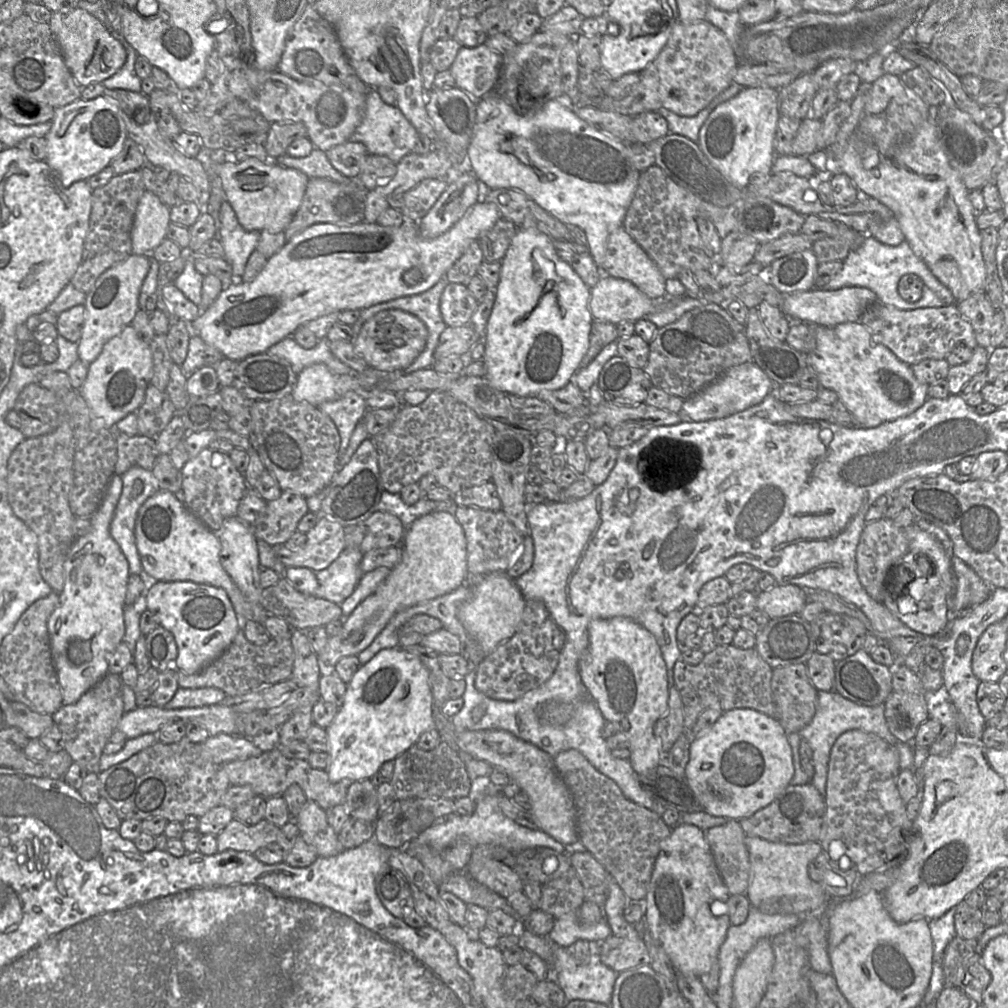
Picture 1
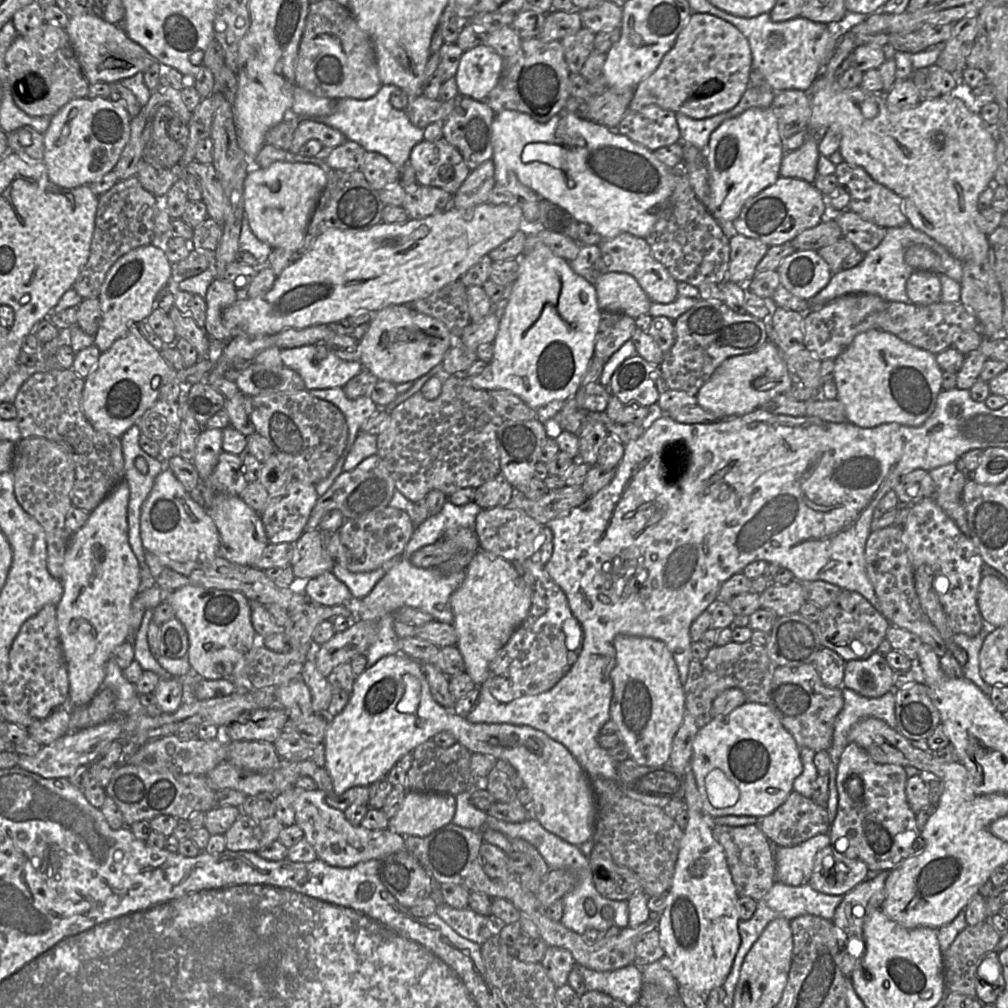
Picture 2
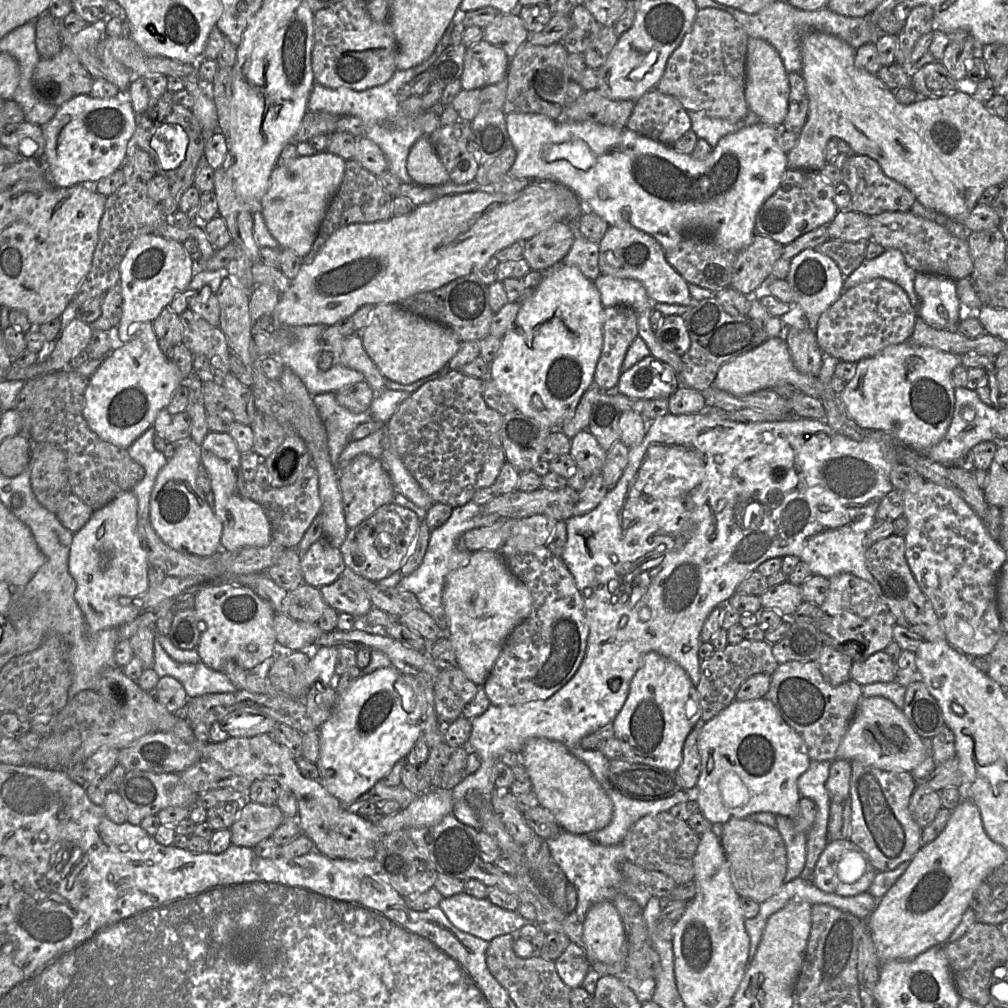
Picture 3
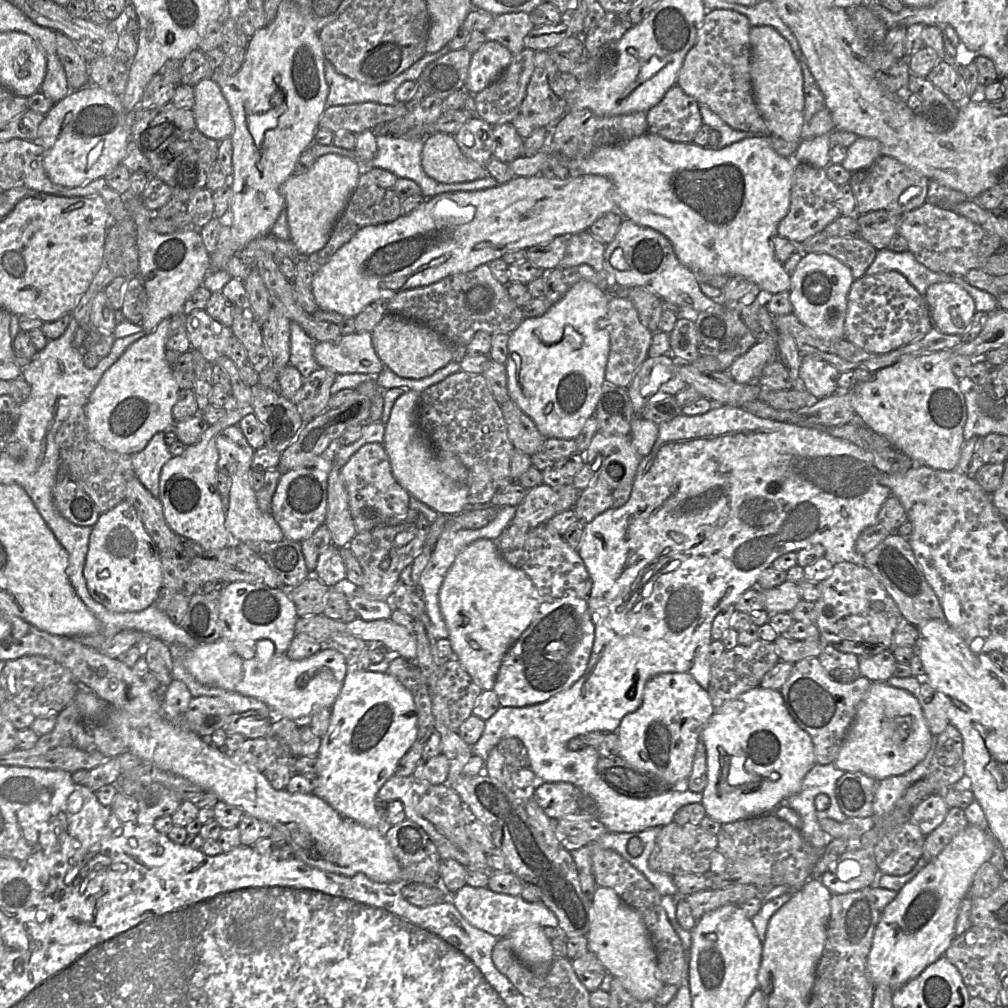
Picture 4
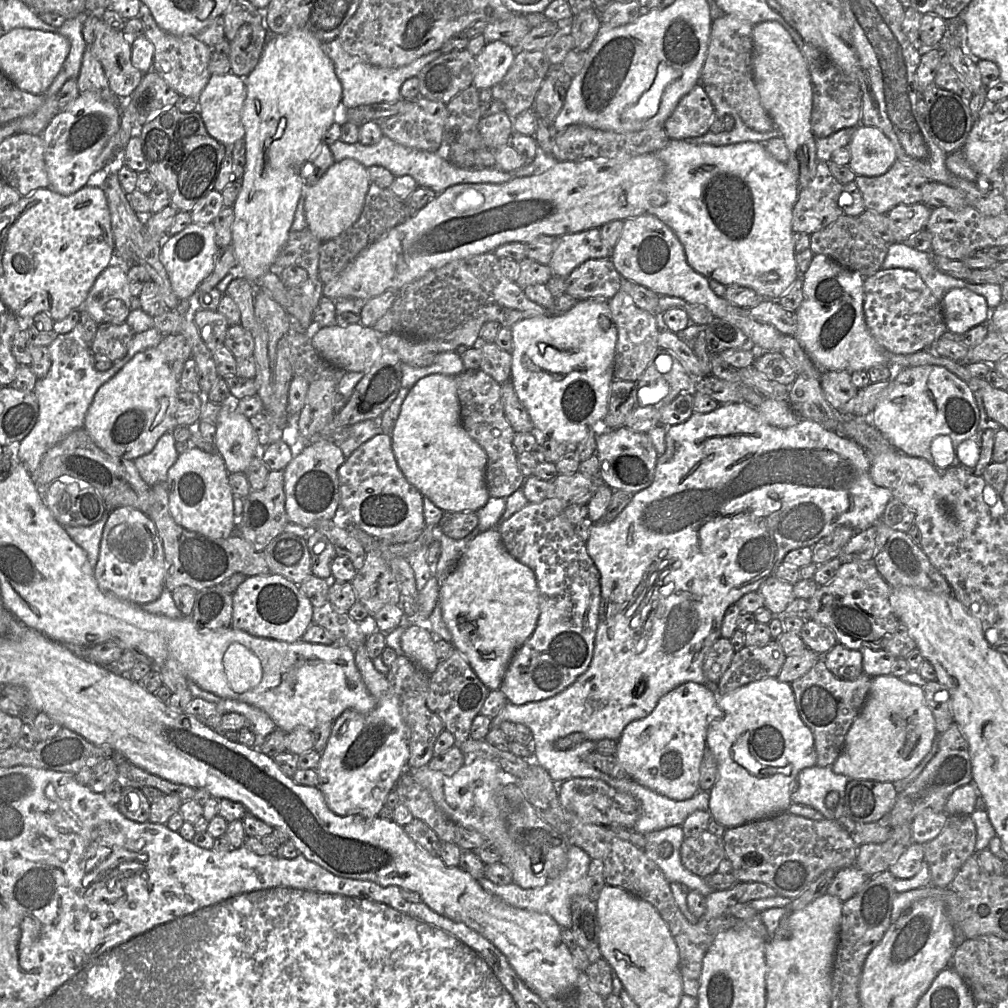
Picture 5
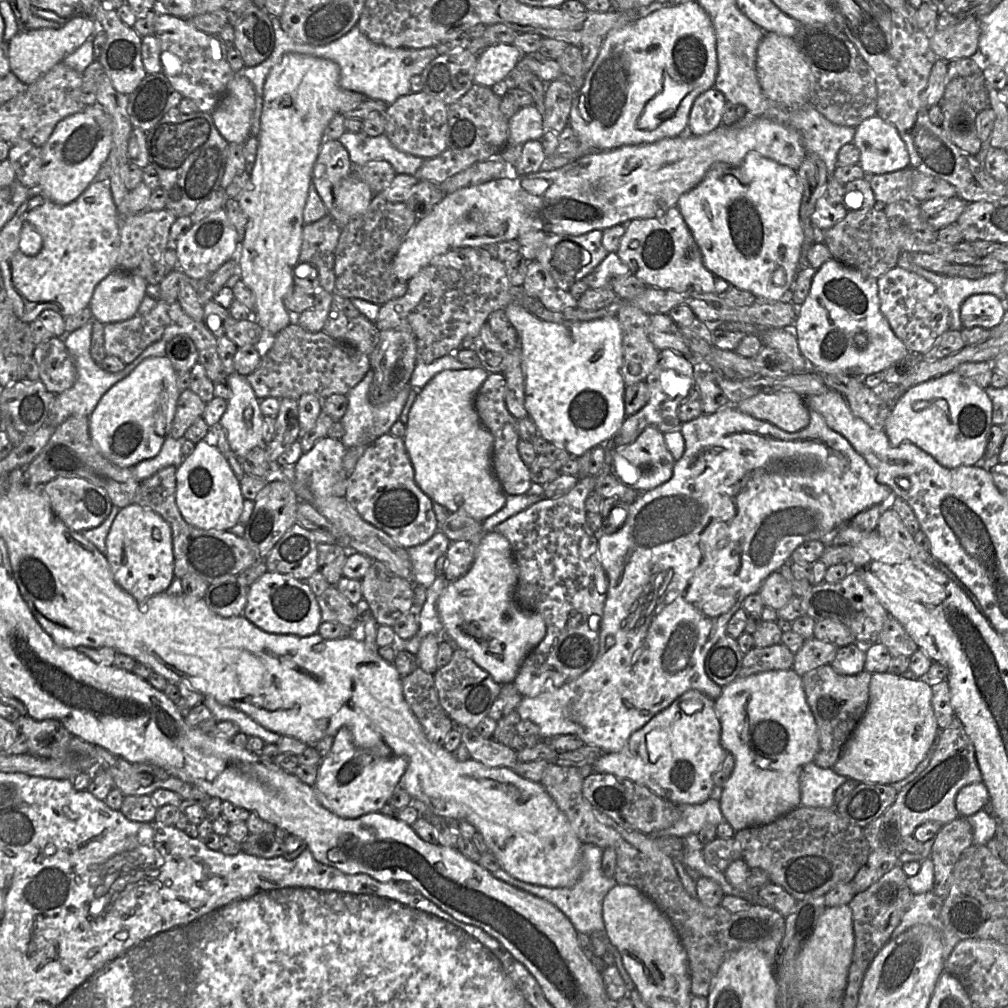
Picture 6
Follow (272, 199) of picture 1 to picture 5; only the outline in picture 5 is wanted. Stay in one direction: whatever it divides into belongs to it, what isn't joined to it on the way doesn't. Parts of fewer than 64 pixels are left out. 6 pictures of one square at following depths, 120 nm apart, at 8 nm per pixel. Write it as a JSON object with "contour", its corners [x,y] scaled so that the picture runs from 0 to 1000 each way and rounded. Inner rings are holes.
{"contour":[[[343,157],[332,160],[312,184],[304,188],[302,209],[308,230],[322,240],[351,222],[359,210],[366,183],[364,167],[354,159]]]}

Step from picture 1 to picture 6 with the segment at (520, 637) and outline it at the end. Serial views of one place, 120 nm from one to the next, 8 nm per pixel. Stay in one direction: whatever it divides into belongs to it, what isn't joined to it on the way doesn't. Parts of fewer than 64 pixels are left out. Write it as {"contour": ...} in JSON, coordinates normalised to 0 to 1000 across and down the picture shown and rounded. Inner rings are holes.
{"contour":[[[591,472],[574,473],[573,479],[563,490],[552,495],[539,495],[527,501],[520,507],[502,515],[489,525],[489,527],[498,530],[507,541],[509,554],[513,559],[515,566],[515,578],[513,580],[513,595],[515,600],[524,606],[531,606],[537,609],[542,620],[541,632],[521,653],[512,672],[509,675],[509,679],[519,691],[532,691],[541,686],[558,682],[559,680],[569,676],[586,662],[594,645],[598,606],[603,585],[603,573],[594,553],[593,530],[590,530],[582,520],[582,507],[580,504],[580,498],[582,494],[589,489],[590,479]]]}

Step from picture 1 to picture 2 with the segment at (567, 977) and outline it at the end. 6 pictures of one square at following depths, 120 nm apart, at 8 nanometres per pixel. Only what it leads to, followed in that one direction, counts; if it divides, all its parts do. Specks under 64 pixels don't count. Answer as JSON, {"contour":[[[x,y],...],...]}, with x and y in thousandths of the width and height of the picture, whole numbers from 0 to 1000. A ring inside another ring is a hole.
{"contour":[[[625,956],[618,960],[595,964],[571,957],[576,964],[582,984],[598,984],[627,999],[634,993],[639,975],[637,960]]]}

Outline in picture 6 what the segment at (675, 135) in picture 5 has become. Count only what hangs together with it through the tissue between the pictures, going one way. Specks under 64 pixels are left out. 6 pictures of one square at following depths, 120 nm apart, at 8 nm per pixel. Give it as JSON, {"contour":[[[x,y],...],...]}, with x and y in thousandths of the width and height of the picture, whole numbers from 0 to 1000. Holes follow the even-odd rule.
{"contour":[[[709,87],[693,94],[684,113],[682,133],[693,135],[714,125],[720,102],[719,95]]]}

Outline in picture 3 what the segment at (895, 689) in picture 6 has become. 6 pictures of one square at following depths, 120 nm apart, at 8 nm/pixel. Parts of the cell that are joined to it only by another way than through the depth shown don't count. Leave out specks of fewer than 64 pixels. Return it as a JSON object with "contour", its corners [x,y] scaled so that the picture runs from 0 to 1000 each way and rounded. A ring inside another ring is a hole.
{"contour":[[[874,690],[855,691],[829,750],[853,755],[877,765],[904,766],[920,751],[916,733],[902,718],[894,702]]]}

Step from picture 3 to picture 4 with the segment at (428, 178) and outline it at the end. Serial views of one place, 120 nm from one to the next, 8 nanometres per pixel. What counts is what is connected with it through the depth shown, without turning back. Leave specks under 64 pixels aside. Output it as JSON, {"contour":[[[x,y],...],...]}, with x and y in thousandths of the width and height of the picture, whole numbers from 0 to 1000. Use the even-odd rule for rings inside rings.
{"contour":[[[433,132],[421,139],[418,163],[421,171],[438,182],[462,181],[487,176],[482,165],[463,157],[450,135]]]}

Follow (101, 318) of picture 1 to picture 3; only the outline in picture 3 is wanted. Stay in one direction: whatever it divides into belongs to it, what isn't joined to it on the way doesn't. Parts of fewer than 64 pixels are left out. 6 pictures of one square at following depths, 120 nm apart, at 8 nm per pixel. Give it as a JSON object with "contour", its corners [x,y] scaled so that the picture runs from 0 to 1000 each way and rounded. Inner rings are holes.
{"contour":[[[154,232],[137,234],[119,262],[121,313],[115,323],[117,334],[125,340],[136,333],[141,321],[152,319],[168,304],[175,292],[188,287],[191,274],[199,270],[182,242]]]}

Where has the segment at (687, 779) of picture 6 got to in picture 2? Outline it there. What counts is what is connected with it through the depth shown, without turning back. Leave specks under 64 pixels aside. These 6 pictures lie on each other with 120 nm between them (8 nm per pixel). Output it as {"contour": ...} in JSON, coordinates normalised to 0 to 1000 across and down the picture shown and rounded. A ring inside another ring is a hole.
{"contour":[[[613,630],[610,632],[608,640],[611,646],[611,659],[605,668],[608,679],[605,713],[612,719],[625,753],[636,760],[663,758],[669,730],[681,707],[679,681],[675,676],[670,655],[662,641],[649,633]]]}

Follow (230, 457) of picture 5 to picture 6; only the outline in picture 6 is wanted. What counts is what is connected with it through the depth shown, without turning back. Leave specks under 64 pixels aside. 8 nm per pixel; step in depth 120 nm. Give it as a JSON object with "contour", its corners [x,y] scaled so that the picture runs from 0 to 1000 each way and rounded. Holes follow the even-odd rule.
{"contour":[[[228,372],[229,393],[225,406],[217,418],[234,453],[240,454],[251,444],[261,440],[261,415],[257,398],[244,373]]]}

